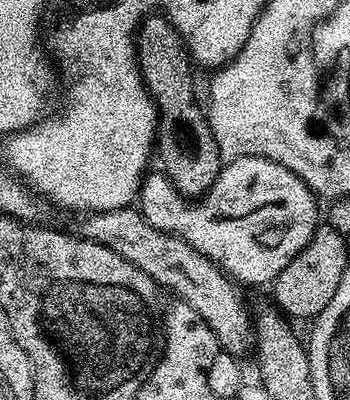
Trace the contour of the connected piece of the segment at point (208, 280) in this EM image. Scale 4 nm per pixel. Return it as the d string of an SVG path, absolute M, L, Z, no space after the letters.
M132 206L109 212L90 212L83 218L85 220L78 228L79 235L114 250L114 254L126 258L126 262L138 266L138 270L142 270L165 293L173 292L179 303L198 310L202 322L214 330L214 338L223 351L237 358L244 358L247 352L249 355L253 351L254 320L250 312L248 316L248 308L240 298L241 289L214 261L198 254L198 250L180 236L150 226L143 214Z

